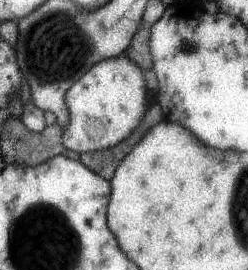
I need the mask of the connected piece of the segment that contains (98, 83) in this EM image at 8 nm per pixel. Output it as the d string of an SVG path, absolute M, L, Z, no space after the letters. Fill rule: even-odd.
M123 54L100 60L66 89L64 103L69 113L68 123L62 128L64 148L79 154L113 148L117 142L121 142L125 136L129 136L129 132L133 132L133 128L141 122L141 118L147 110L143 71Z

